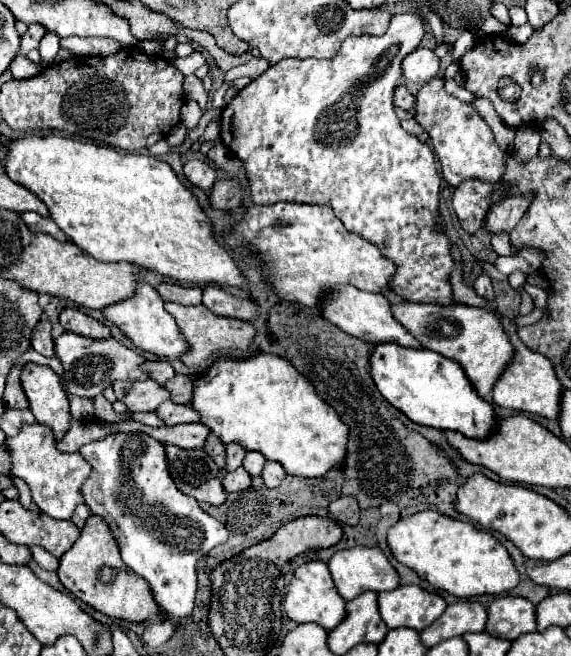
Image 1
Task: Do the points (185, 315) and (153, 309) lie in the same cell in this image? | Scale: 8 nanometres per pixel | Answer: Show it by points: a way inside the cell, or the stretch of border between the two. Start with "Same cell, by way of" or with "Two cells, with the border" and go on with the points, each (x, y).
Two cells, with the border (166, 303), (164, 305), (165, 310), (177, 321), (180, 331), (190, 346), (189, 354), (182, 361)

